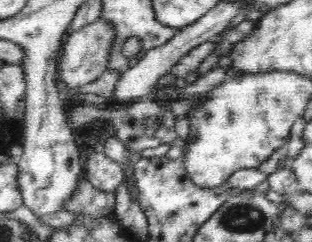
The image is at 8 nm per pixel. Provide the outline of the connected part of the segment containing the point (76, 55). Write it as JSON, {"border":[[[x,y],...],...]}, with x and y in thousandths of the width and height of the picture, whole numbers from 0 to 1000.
{"border":[[[324,79],[308,91],[237,128],[215,157],[196,211],[196,240],[186,260],[186,318],[208,339],[221,364],[272,355],[298,331],[311,331],[353,273],[359,190],[369,178],[369,116]]]}

